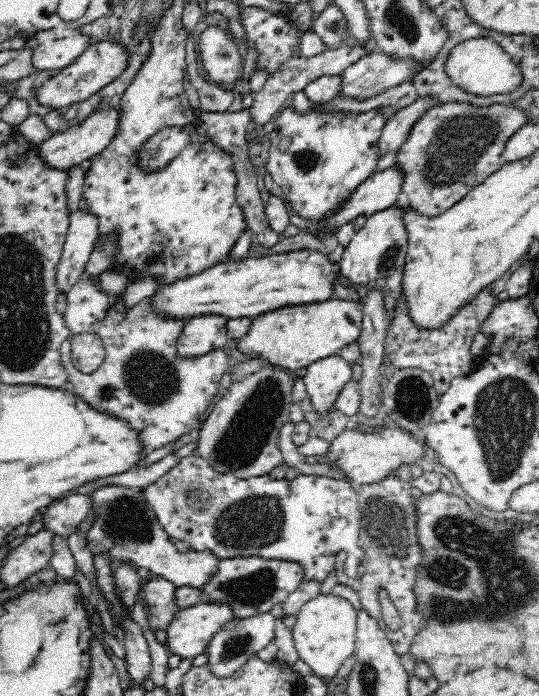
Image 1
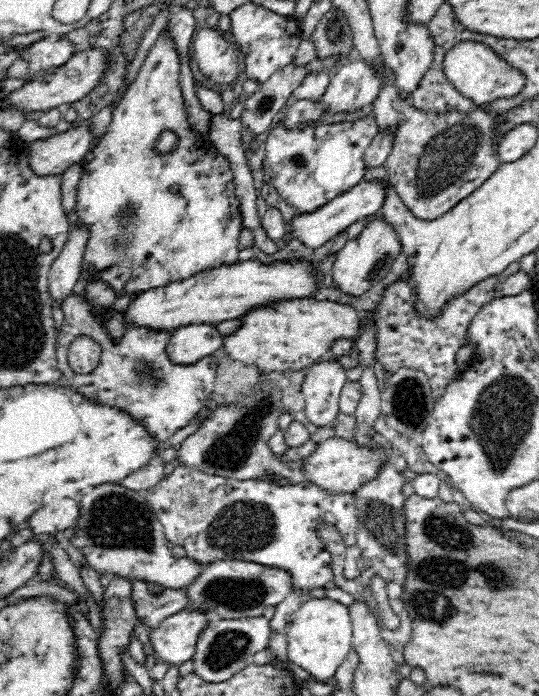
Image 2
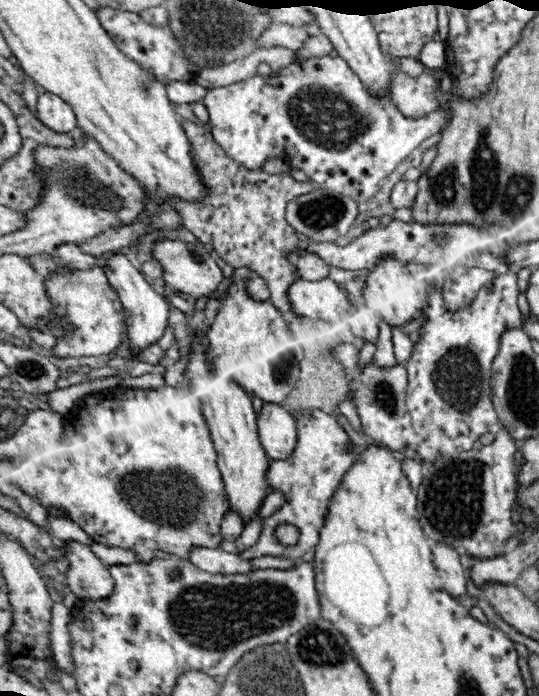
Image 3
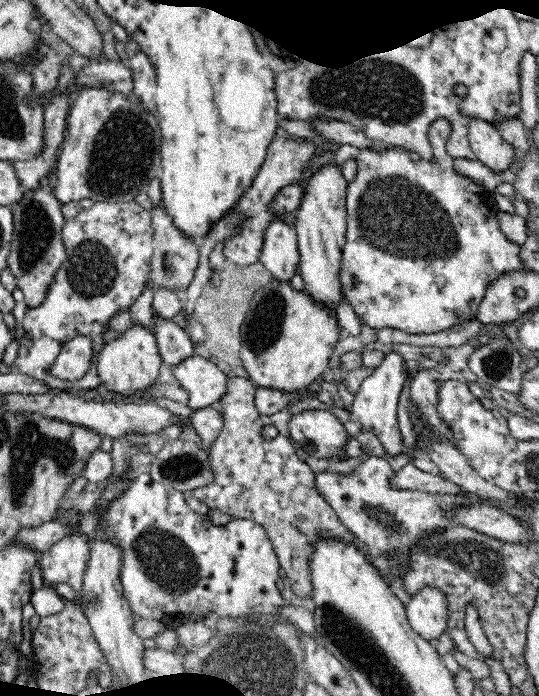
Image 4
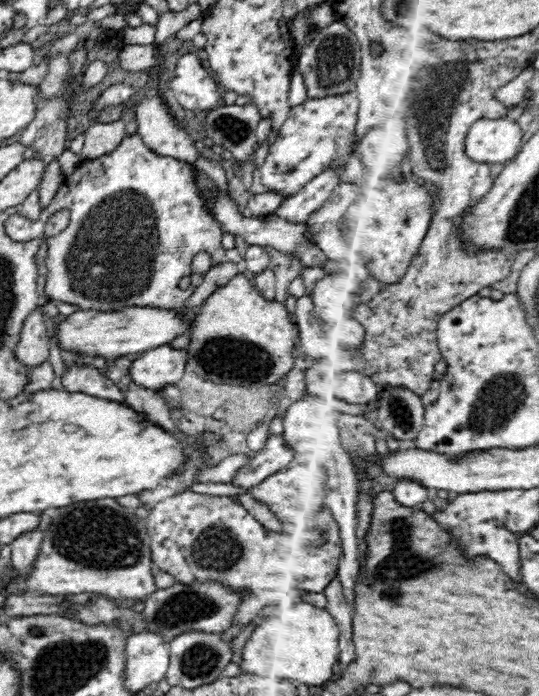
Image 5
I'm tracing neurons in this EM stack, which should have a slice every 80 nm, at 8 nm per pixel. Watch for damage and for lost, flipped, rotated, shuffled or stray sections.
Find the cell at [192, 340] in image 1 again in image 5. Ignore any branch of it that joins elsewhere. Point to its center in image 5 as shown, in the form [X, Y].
[157, 370]

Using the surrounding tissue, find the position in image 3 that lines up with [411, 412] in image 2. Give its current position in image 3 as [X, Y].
[326, 207]

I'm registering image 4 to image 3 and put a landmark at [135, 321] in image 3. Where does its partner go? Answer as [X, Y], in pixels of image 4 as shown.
[392, 403]

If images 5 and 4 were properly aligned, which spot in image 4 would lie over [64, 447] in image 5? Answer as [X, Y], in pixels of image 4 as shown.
[215, 130]

